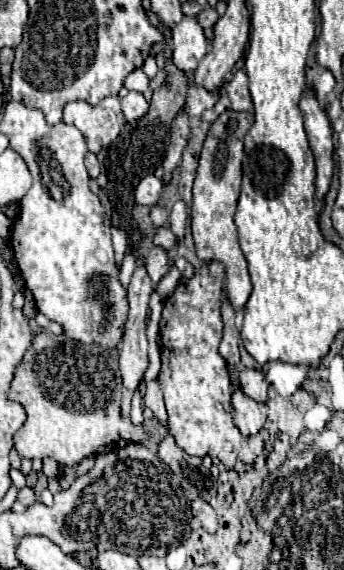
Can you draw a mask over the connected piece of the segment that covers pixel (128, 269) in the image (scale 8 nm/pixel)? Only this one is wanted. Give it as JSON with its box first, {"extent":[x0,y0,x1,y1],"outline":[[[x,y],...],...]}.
{"extent":[120,254,134,288],"outline":[[[126,254],[126,258],[124,258],[124,264],[122,264],[122,268],[120,268],[120,284],[124,286],[124,288],[128,288],[128,284],[130,284],[130,278],[132,278],[132,274],[134,274],[134,256],[132,254]]]}

